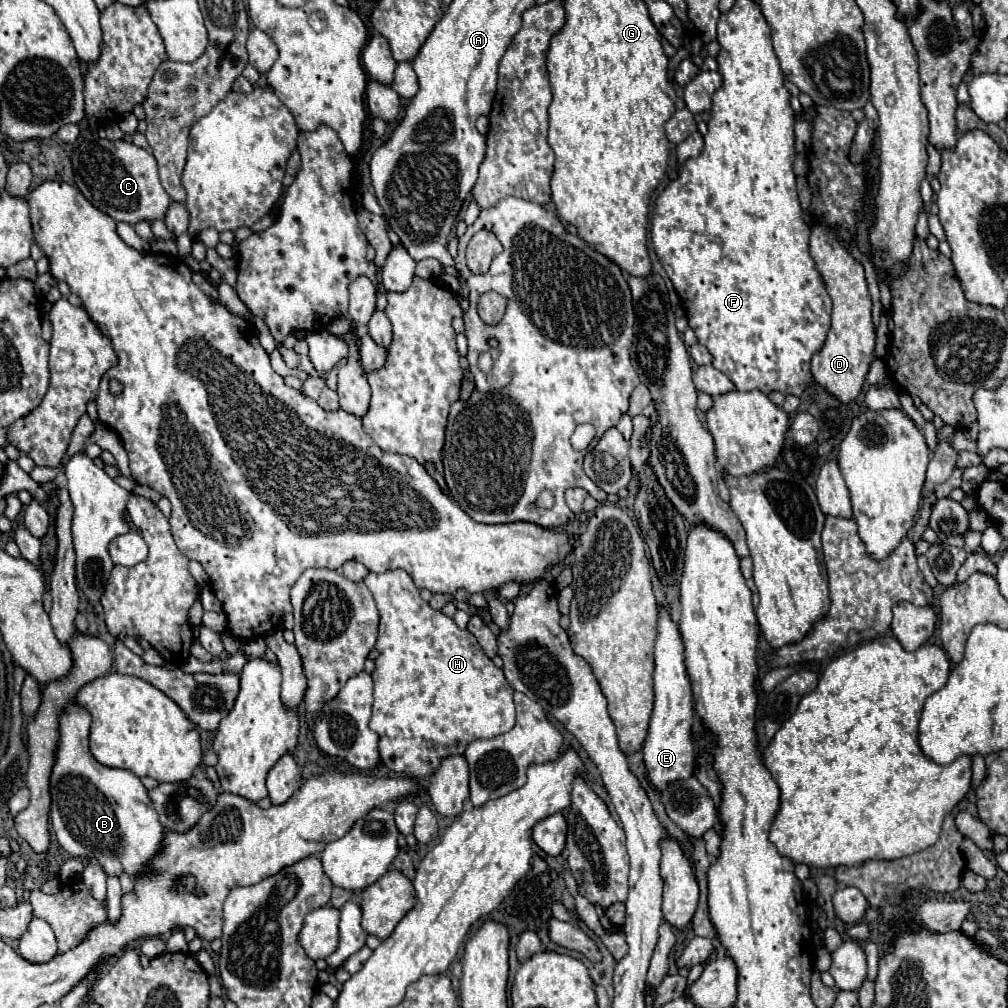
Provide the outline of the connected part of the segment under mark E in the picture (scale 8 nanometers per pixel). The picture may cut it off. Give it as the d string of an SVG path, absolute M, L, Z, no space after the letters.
M660 608L658 616L658 638L654 652L654 712L650 720L650 730L644 742L644 764L648 770L650 784L660 790L672 780L688 778L694 774L694 748L688 740L688 732L694 722L694 696L692 684L684 666L684 640L678 630L678 624L672 620L668 608Z

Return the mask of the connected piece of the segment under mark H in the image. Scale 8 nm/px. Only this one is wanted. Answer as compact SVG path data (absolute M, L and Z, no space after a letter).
M390 570L384 574L370 572L364 584L374 594L380 612L376 640L380 656L374 660L376 668L372 672L374 708L370 728L380 736L380 758L392 772L430 778L444 758L464 754L470 742L494 738L514 726L514 690L508 686L504 672L486 656L472 632L458 628L442 610L430 608L404 570Z

